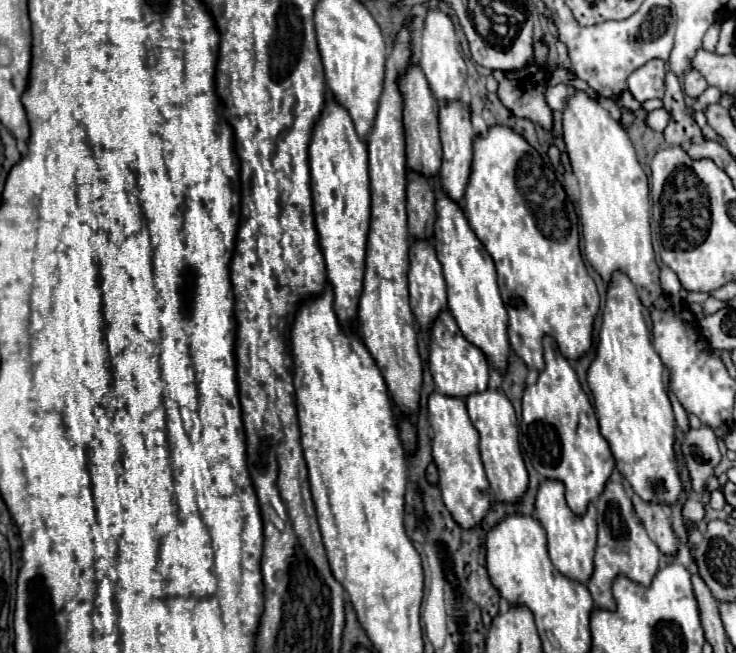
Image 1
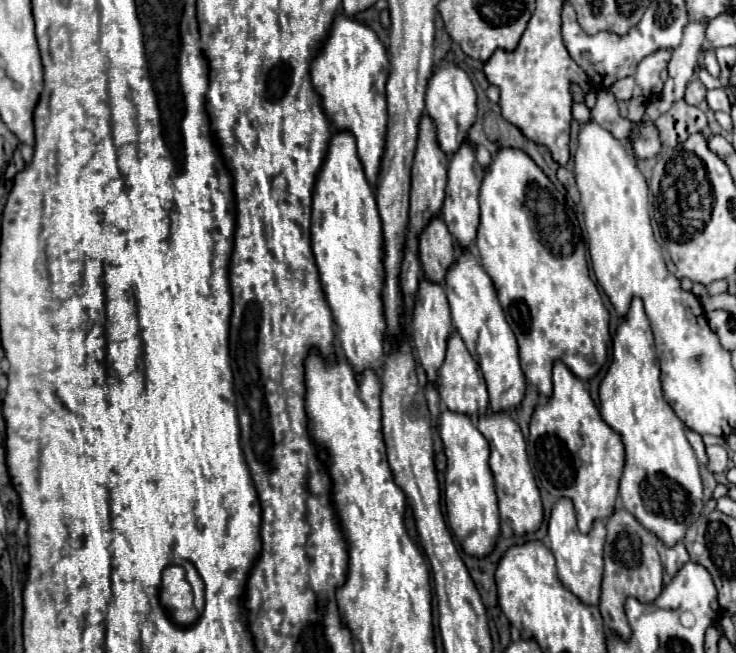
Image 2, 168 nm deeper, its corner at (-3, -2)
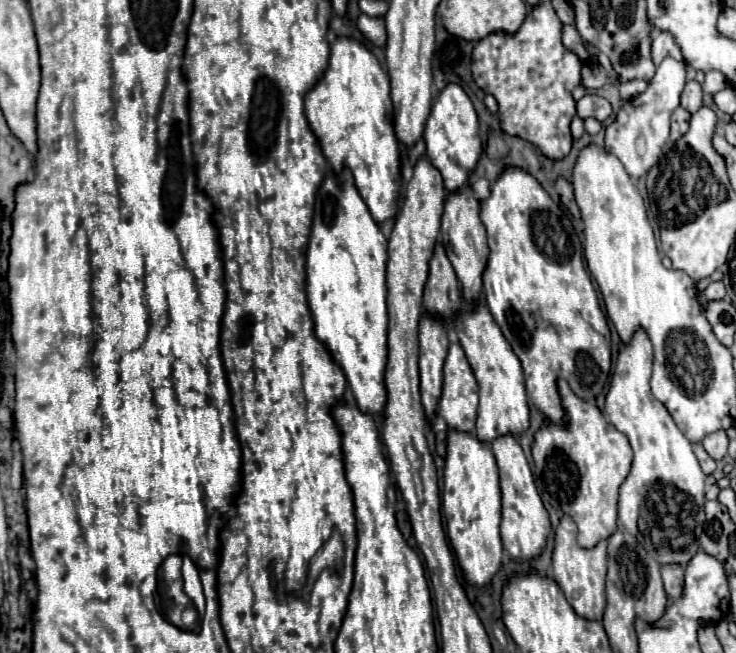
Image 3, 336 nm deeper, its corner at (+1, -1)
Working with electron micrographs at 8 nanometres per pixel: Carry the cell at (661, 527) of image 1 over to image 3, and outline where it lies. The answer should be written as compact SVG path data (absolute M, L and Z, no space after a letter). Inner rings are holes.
M661 567L661 575L663 575L663 583L665 583L665 591L669 599L677 601L683 593L683 569L681 567Z

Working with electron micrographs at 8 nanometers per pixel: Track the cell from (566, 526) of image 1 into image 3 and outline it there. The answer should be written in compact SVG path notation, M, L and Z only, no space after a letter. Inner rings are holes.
M563 515L555 531L553 551L553 575L575 613L589 621L601 621L605 613L605 575L607 575L607 541L601 541L593 549L583 549L577 543L577 525Z

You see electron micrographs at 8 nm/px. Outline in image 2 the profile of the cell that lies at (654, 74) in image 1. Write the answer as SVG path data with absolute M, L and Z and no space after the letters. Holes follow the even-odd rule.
M659 50L639 62L637 72L635 72L635 82L637 82L639 92L645 98L655 98L661 94L661 90L663 90L661 72L667 68L669 58L671 58L669 50Z

